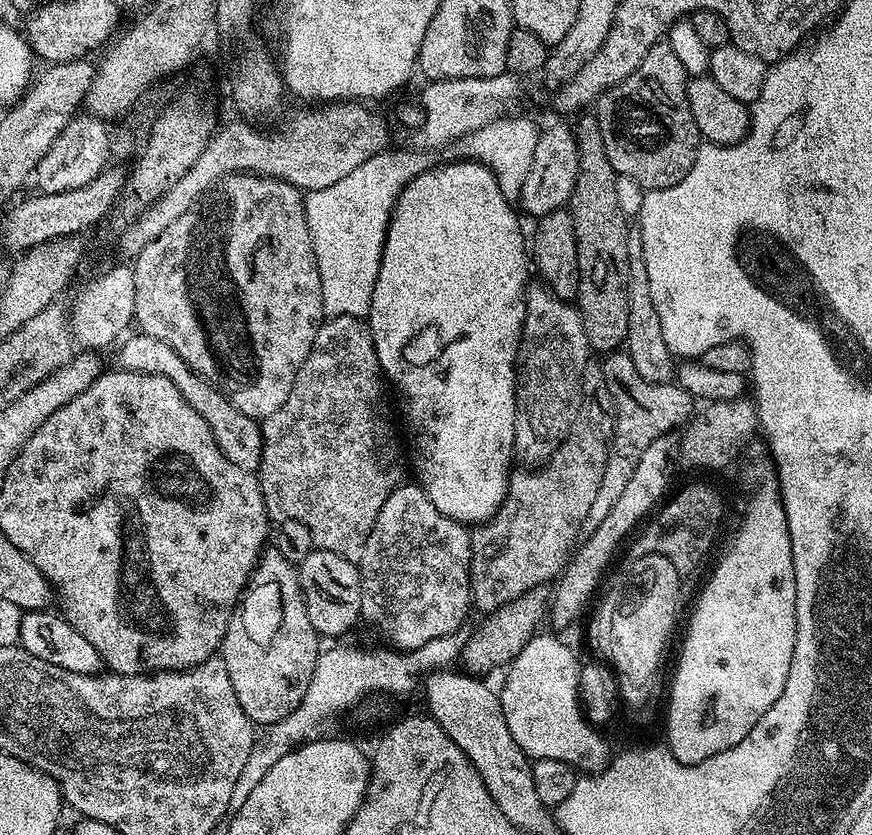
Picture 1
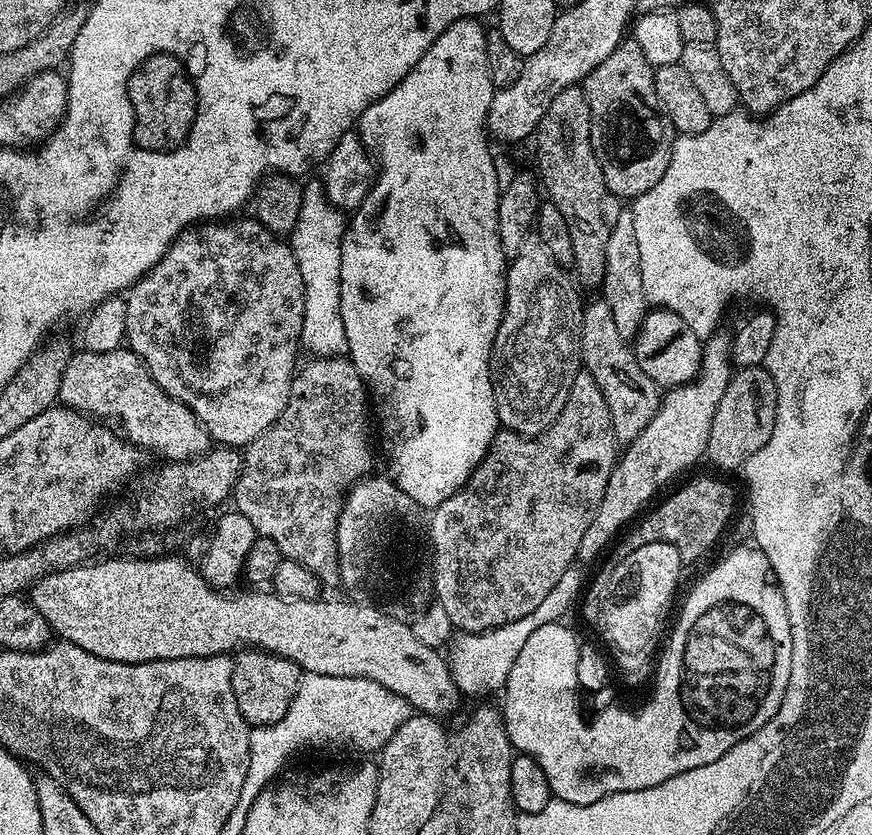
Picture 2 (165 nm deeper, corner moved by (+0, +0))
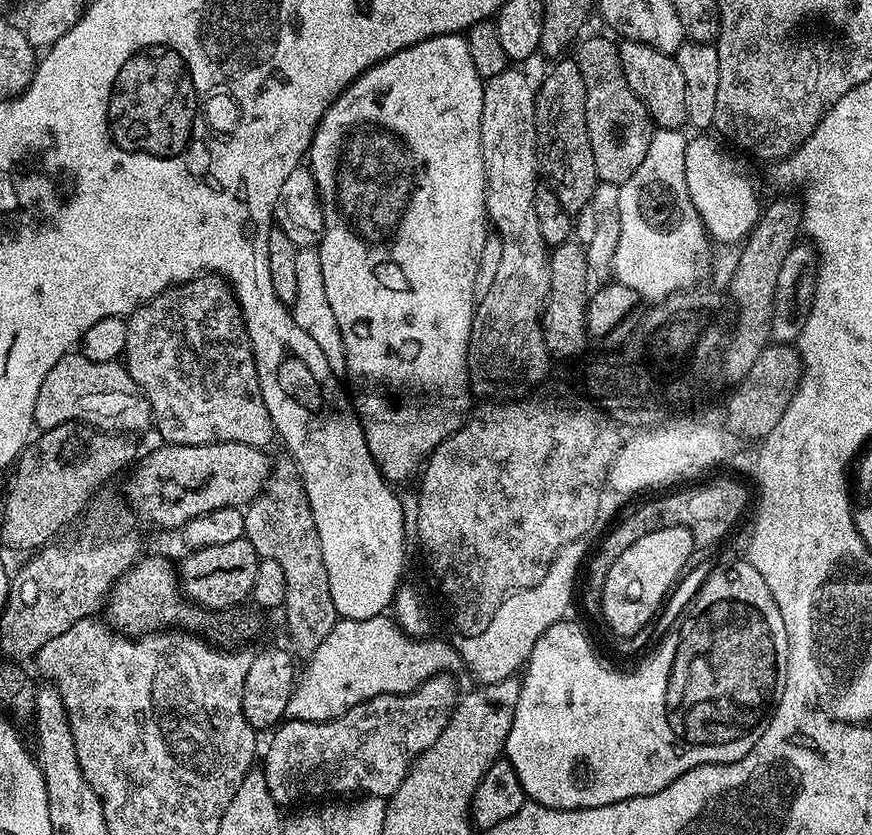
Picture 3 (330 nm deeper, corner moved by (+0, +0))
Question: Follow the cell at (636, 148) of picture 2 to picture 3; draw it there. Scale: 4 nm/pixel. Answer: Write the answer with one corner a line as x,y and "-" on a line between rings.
604,36
583,40
575,45
574,59
578,70
582,70
582,82
586,82
586,130
590,134
590,150
594,150
596,178
606,184
625,184
630,174
638,170
642,158
646,158
654,125
646,106
630,90
622,74
617,41

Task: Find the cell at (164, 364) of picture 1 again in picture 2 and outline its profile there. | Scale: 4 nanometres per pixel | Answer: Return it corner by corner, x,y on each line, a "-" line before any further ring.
127,346
115,348
109,352
80,350
73,354
62,374
59,403
63,407
73,408
76,412
82,412
86,416
111,426
118,430
119,435
128,443
136,445
137,449
145,453
146,451
157,452
158,455
164,456
160,458
168,462
190,460
194,456
207,452
210,447
208,431
196,419
196,415
182,402
166,395
154,382
152,375
148,373
147,366

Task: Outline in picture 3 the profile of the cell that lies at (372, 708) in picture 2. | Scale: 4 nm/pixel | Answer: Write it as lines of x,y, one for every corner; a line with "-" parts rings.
387,615
361,620
337,619
330,634
326,634
326,638
322,638
322,646
318,646
318,650
314,650
314,654
307,657
305,664
308,665
305,668
303,665
302,671
299,673
296,686
290,694
287,719
309,720
310,722
333,720
346,714
346,710
383,692
386,694
412,692
431,676
456,674
456,671
461,671
462,661
459,651
453,645
451,648
444,640
432,639
405,636
403,630

